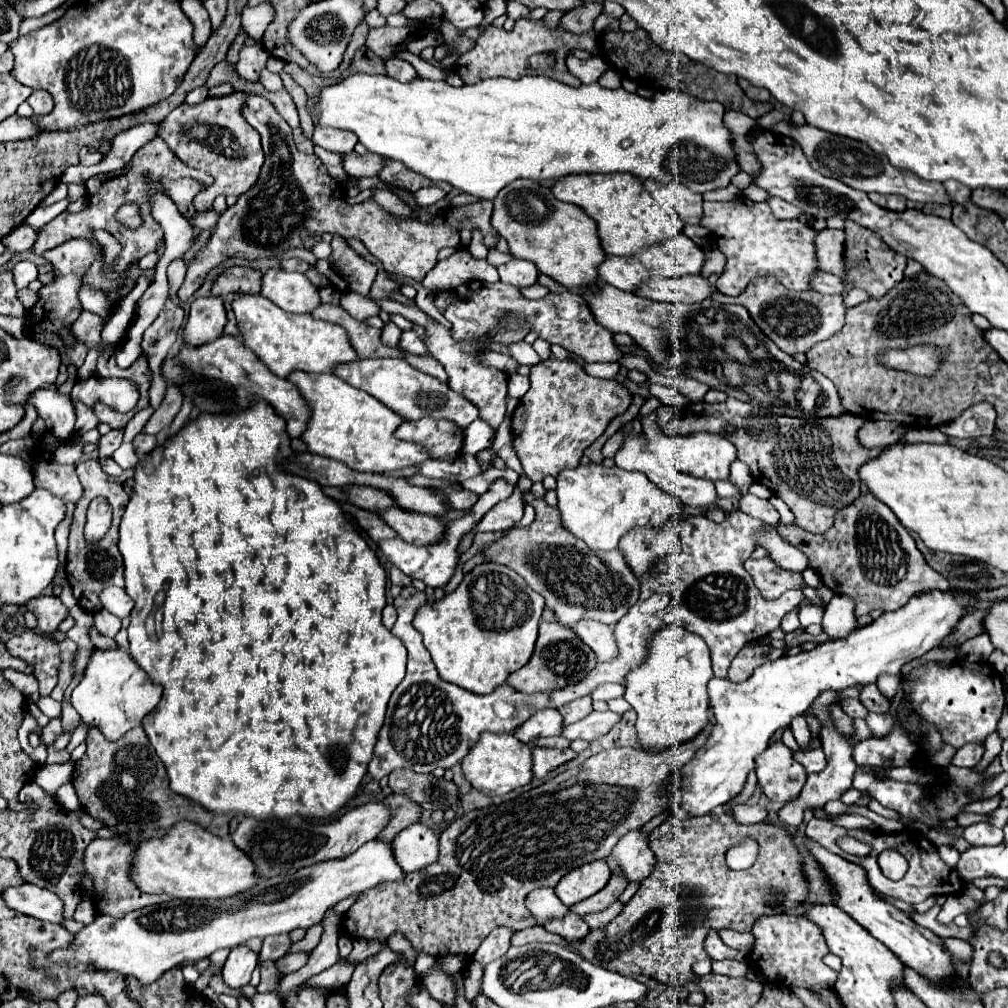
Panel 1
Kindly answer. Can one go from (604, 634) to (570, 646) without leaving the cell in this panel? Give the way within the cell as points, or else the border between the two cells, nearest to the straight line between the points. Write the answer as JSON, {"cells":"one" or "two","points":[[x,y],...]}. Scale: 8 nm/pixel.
{"cells":"two","points":[[569,626],[577,635],[577,638],[580,638],[588,647],[592,648],[597,662]]}

